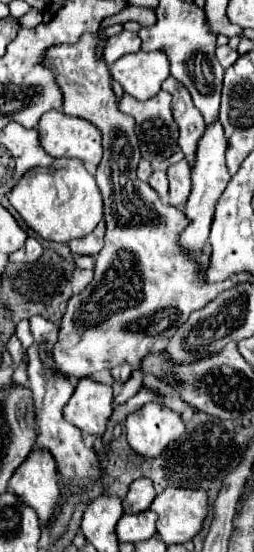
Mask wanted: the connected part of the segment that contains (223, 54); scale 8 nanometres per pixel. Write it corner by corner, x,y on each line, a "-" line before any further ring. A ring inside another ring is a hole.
228,45
218,47
218,49
216,49
216,55
218,55
218,61
222,63
222,67
224,67
224,69
228,69
230,65
234,65
234,63
236,63
236,59
238,59
238,51
230,49

